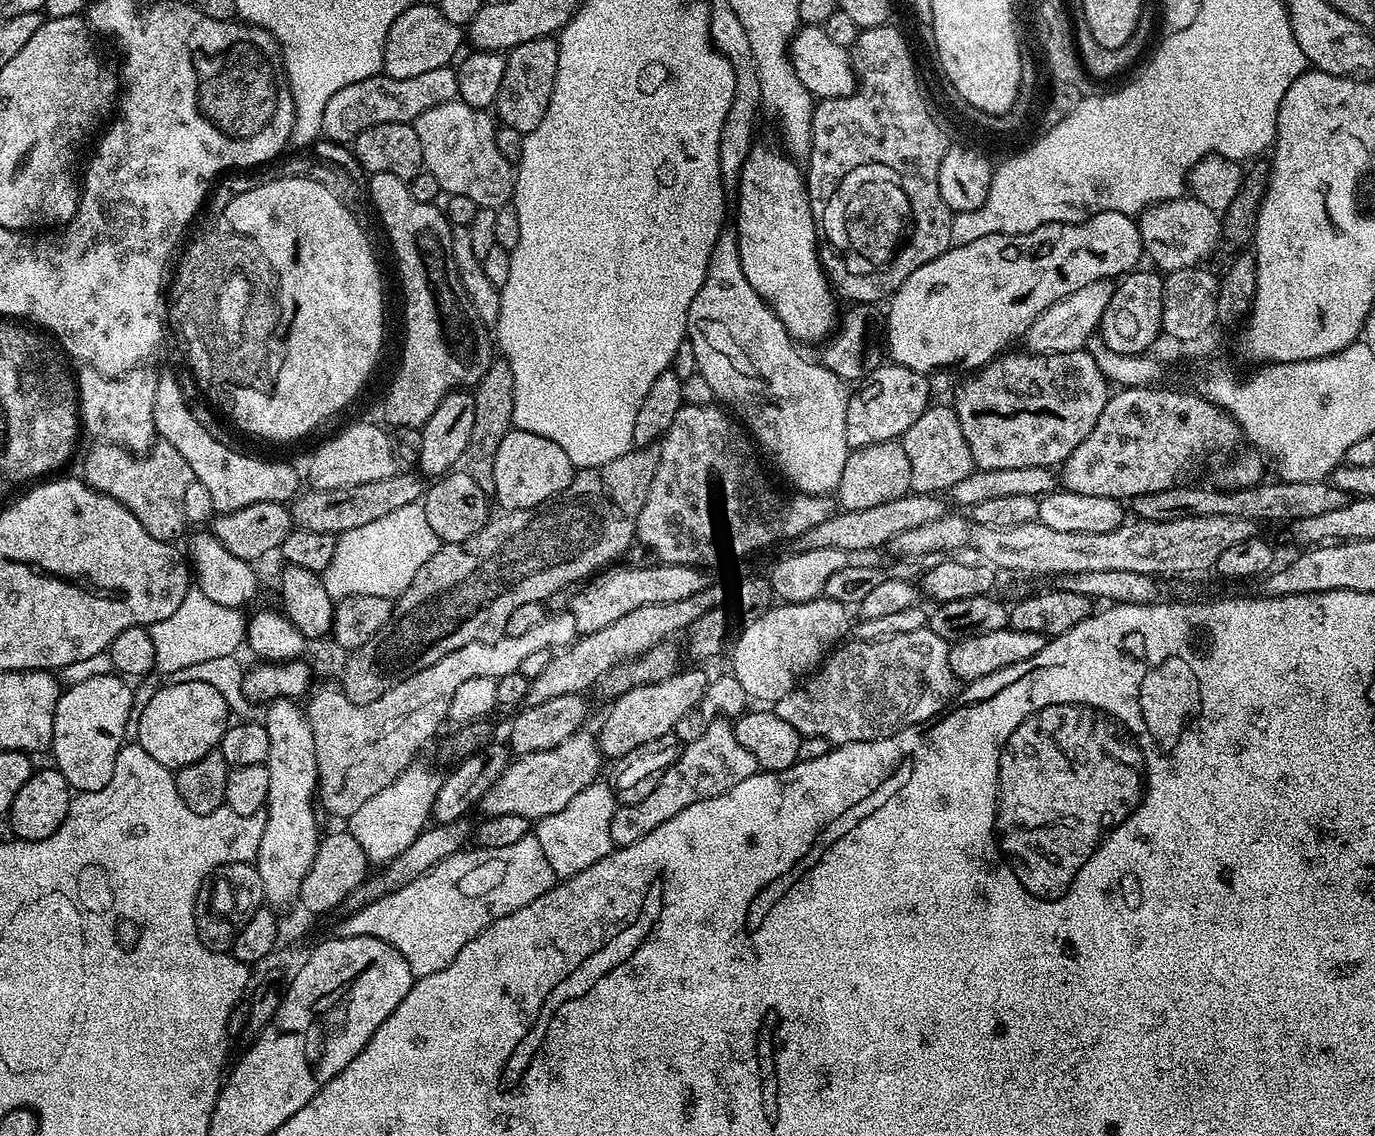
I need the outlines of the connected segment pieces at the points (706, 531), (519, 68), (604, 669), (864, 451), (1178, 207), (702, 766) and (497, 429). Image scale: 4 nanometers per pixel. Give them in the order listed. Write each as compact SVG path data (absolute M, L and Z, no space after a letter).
M715 403L706 406L685 404L678 410L678 414L674 414L670 430L666 430L659 441L658 474L654 474L654 482L650 482L650 494L646 494L642 514L638 514L636 540L650 546L650 550L654 550L654 554L658 554L663 563L712 570L723 556L731 552L736 556L744 556L748 548L755 544L760 548L768 548L779 540L795 541L797 536L806 530L814 530L814 526L826 522L826 518L834 515L834 504L828 496L791 494L783 500L774 489L768 488L763 474L752 461L753 445L746 439L741 425L727 414L723 407Z
M538 38L514 46L506 56L506 74L502 74L502 86L498 86L498 98L494 105L499 123L525 134L533 132L542 122L550 106L550 94L554 94L554 78L558 74L560 46L555 39Z
M712 582L708 587L698 590L698 594L690 594L690 598L682 598L682 602L654 602L654 606L638 606L638 610L630 610L630 614L626 614L626 618L618 618L618 622L610 622L610 626L606 626L603 630L594 630L594 634L589 636L581 635L575 644L557 651L546 666L546 670L542 670L542 674L538 674L538 678L530 681L527 703L541 704L550 702L550 698L562 698L566 694L587 693L587 688L592 688L595 684L597 687L611 668L616 668L629 658L638 657L643 652L650 651L654 646L665 643L672 638L675 632L683 633L691 628L694 622L698 622L698 618L702 618L702 614L715 608L724 608L725 604L723 586Z
M887 440L849 451L846 466L842 466L842 478L838 478L834 500L843 511L849 512L882 506L882 502L894 502L894 498L902 498L911 492L910 458L906 458L906 450L900 440Z
M1185 194L1177 200L1167 200L1161 204L1151 204L1139 213L1138 223L1140 226L1140 237L1144 247L1144 256L1152 259L1157 269L1161 273L1167 274L1172 271L1186 270L1194 268L1205 263L1204 259L1211 254L1222 240L1220 230L1221 217L1210 206L1202 206L1202 202L1195 200L1191 194Z
M724 718L710 722L702 738L694 738L694 742L681 747L678 759L662 773L660 781L649 790L645 800L617 807L610 821L613 845L625 848L638 842L638 838L646 838L650 830L662 826L662 822L674 818L674 814L679 814L681 810L686 810L686 806L714 798L758 771L761 771L760 763L756 761L754 754L750 754L750 750L746 750L746 746L738 742L735 727Z
M503 358L493 359L492 365L486 370L486 374L482 374L482 378L474 386L472 392L474 398L474 427L470 430L470 442L466 442L466 450L464 451L464 458L462 461L463 471L470 474L470 478L474 478L474 482L478 482L478 486L482 486L482 490L489 494L494 493L494 458L498 454L498 445L501 444L502 438L506 438L506 434L512 431L514 425L512 423L512 415L514 414L514 374L510 370L507 360Z

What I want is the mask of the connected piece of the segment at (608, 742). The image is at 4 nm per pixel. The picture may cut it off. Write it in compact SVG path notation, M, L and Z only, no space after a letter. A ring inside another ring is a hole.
M696 668L677 671L675 676L667 676L662 682L634 686L611 701L612 709L608 717L600 724L598 743L601 757L608 756L615 762L623 761L631 752L637 752L646 742L654 742L654 738L662 738L662 734L675 732L678 718L686 714L702 698L708 689L709 673L699 672Z

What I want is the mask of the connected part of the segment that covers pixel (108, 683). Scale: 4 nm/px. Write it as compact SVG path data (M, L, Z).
M111 672L69 685L60 695L50 752L54 754L54 766L75 793L102 790L114 776L114 764L132 720L130 714L135 709L135 691L129 684L125 677Z

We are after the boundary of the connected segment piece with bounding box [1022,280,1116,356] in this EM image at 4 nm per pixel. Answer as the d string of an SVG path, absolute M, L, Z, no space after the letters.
M1099 280L1081 286L1079 290L1074 290L1074 294L1066 294L1066 298L1054 302L1054 306L1042 310L1042 314L1034 318L1030 330L1022 337L1023 347L1038 356L1065 356L1081 351L1097 335L1100 319L1102 314L1106 314L1106 306L1110 306L1115 289L1113 281Z

